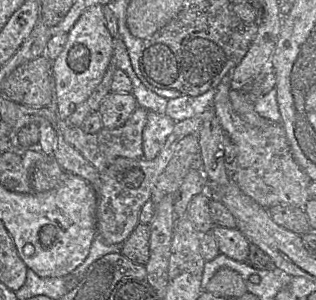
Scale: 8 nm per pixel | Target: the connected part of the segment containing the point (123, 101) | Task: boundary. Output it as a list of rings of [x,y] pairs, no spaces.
[[[110,92],[101,102],[98,113],[104,128],[114,129],[122,126],[138,107],[132,93]]]

